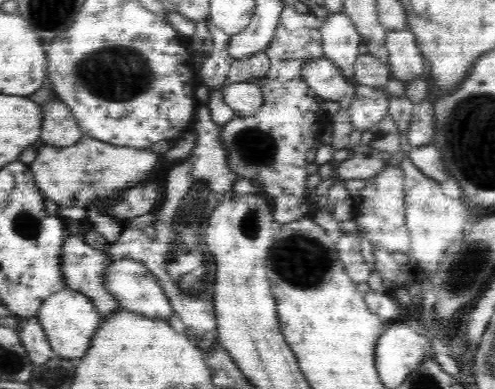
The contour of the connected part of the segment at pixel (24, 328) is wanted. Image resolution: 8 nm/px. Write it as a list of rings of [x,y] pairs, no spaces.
[[[35,317],[19,318],[18,337],[34,366],[50,365],[57,359],[47,335]]]

